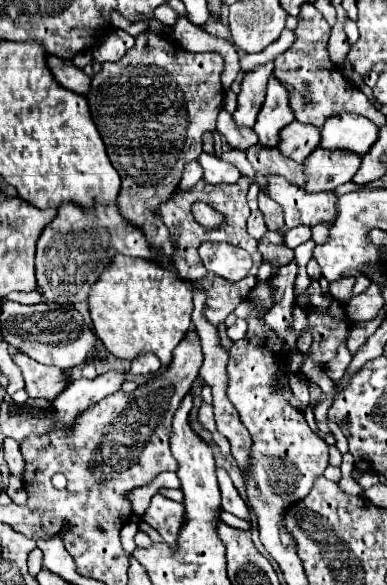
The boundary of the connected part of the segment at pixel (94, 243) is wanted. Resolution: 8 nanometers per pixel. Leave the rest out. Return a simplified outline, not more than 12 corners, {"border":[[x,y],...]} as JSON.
{"border":[[117,205],[59,207],[37,243],[43,297],[87,299],[113,255],[155,261]]}

